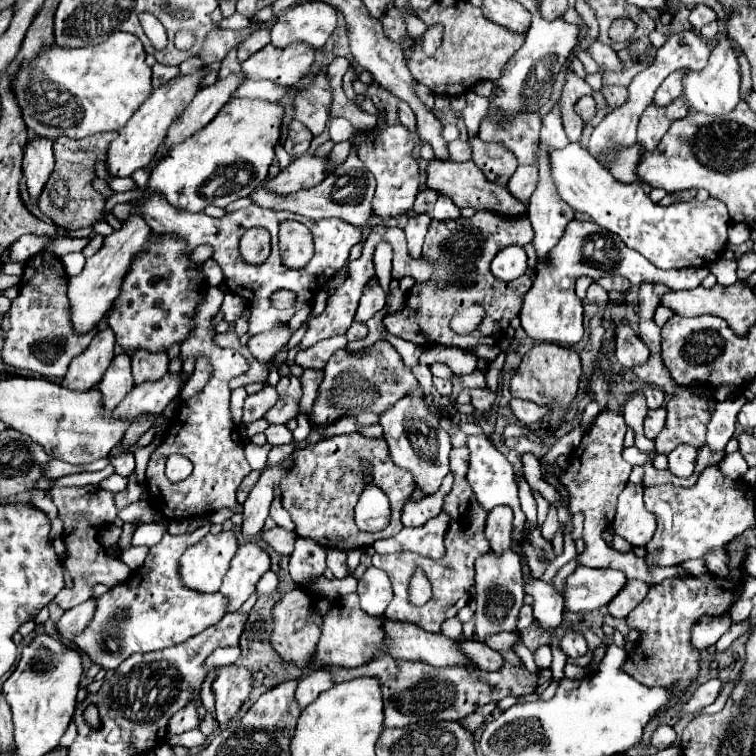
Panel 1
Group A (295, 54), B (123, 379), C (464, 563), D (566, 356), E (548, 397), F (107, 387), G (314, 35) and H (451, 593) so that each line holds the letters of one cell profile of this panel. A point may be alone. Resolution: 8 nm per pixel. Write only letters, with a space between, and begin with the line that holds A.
A
B F
C H
D E
G

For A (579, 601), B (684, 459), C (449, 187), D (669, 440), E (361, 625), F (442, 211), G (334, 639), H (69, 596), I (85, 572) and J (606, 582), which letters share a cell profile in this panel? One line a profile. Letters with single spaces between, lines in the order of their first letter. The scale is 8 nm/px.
A J
B
C
D
E G
F
H I

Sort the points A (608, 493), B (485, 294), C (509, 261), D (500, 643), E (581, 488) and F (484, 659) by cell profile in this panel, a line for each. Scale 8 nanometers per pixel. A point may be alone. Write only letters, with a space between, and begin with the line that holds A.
A E
B
C
D
F

